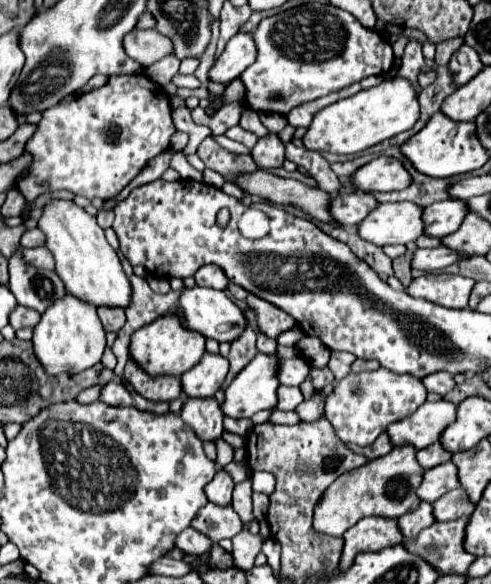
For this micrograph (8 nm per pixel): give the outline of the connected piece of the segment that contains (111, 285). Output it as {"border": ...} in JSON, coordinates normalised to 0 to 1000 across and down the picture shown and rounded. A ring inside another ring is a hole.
{"border":[[[102,342],[86,360],[77,390],[94,404],[94,425],[114,445],[114,466],[122,469],[134,497],[191,524],[257,527],[269,500],[265,483],[253,473],[236,428],[216,414],[212,394],[196,384],[196,370],[183,370],[147,342]]]}

